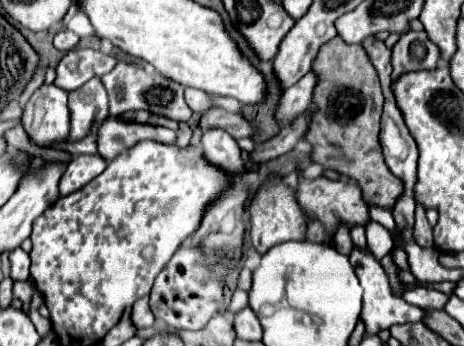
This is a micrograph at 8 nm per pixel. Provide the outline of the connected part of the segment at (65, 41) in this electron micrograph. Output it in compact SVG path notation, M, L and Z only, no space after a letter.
M62 30L62 32L58 32L54 36L54 46L58 50L62 50L62 52L70 52L72 48L78 46L78 36L74 32L70 32L70 30Z

